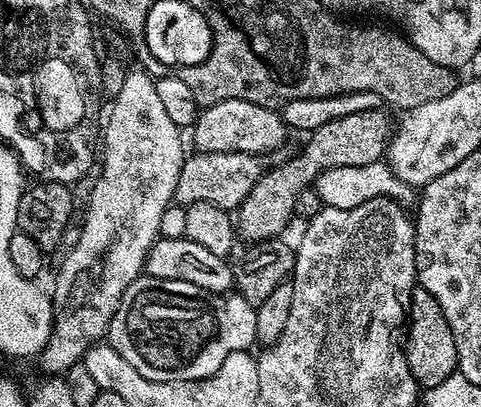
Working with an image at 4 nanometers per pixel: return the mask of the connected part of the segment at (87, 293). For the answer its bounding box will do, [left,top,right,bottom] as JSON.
[39,71,187,375]

